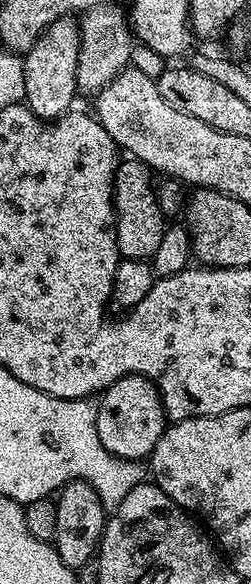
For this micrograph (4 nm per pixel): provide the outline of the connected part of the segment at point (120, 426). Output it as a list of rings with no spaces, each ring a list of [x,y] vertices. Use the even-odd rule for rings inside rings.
[[[129,373],[103,389],[96,404],[96,435],[100,435],[100,443],[104,443],[112,455],[129,461],[149,458],[168,424],[157,387],[139,373]]]

